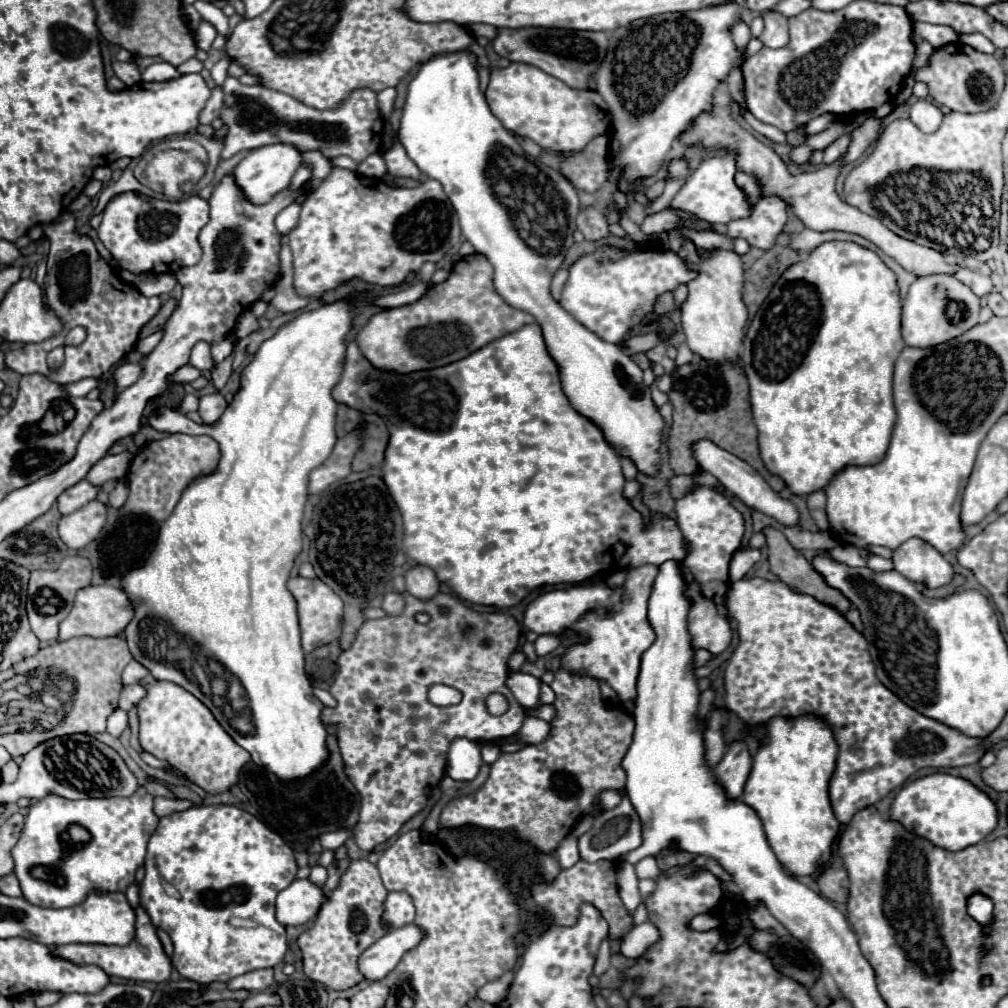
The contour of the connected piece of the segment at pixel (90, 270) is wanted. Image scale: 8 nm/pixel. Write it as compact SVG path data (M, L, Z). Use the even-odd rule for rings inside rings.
M67 211L59 215L55 223L43 223L43 233L51 241L51 251L47 259L45 293L49 289L49 307L63 321L63 329L57 337L43 343L29 343L23 349L13 349L5 353L5 367L19 373L43 373L57 383L77 383L83 377L101 377L111 367L115 367L139 339L141 327L145 327L161 309L159 297L145 297L137 287L127 285L105 259L99 257L93 241L89 237L79 237L75 233L75 217ZM71 325L83 325L87 329L85 343L71 347L71 355L65 355L63 365L57 371L47 367L47 353L63 345L65 335Z

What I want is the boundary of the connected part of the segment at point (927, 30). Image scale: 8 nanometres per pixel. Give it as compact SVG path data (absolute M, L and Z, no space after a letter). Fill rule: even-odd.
M915 23L915 25L913 25L913 31L915 31L919 37L929 39L929 43L933 43L935 49L941 49L941 47L957 41L955 31L953 31L951 27L929 25L929 23Z

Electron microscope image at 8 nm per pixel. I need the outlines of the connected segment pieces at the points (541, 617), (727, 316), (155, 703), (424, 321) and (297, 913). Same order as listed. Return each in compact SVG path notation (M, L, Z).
M641 565L627 573L627 579L621 587L609 587L605 581L601 581L597 585L543 593L525 609L523 625L537 635L559 637L567 629L575 631L583 641L577 641L565 649L561 667L573 675L585 675L609 683L625 703L637 697L641 655L655 641L655 631L647 619L647 601L657 573L657 565Z
M683 237L677 255L685 265L697 273L695 279L687 283L689 297L681 303L681 325L687 337L687 345L693 353L703 359L713 359L723 363L725 359L737 359L739 347L747 325L747 307L741 299L743 289L743 263L735 251L711 249L707 255L699 255L697 245Z
M157 681L155 685L147 685L147 697L137 705L139 709L139 741L145 751L155 755L157 759L163 759L171 765L169 773L181 779L187 779L201 789L205 789L209 795L221 795L229 791L233 785L239 783L239 773L241 769L249 763L249 753L225 733L225 729L217 723L213 713L189 691L175 683L167 681Z
M475 253L455 263L451 275L439 285L431 285L419 301L375 313L357 333L355 343L375 369L407 375L465 359L527 323L535 323L535 317L503 301L493 287L491 263Z
M295 879L287 889L283 889L277 895L277 921L283 923L285 927L287 925L305 925L319 913L319 909L323 907L323 903L327 899L329 897L323 893L323 887L311 883L309 879Z

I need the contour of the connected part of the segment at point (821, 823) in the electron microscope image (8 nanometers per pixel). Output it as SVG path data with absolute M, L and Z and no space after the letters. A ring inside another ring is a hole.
M773 717L741 795L741 801L759 815L779 863L797 877L813 875L831 859L831 845L839 833L839 821L829 801L829 779L835 771L835 759L837 743L819 717Z

